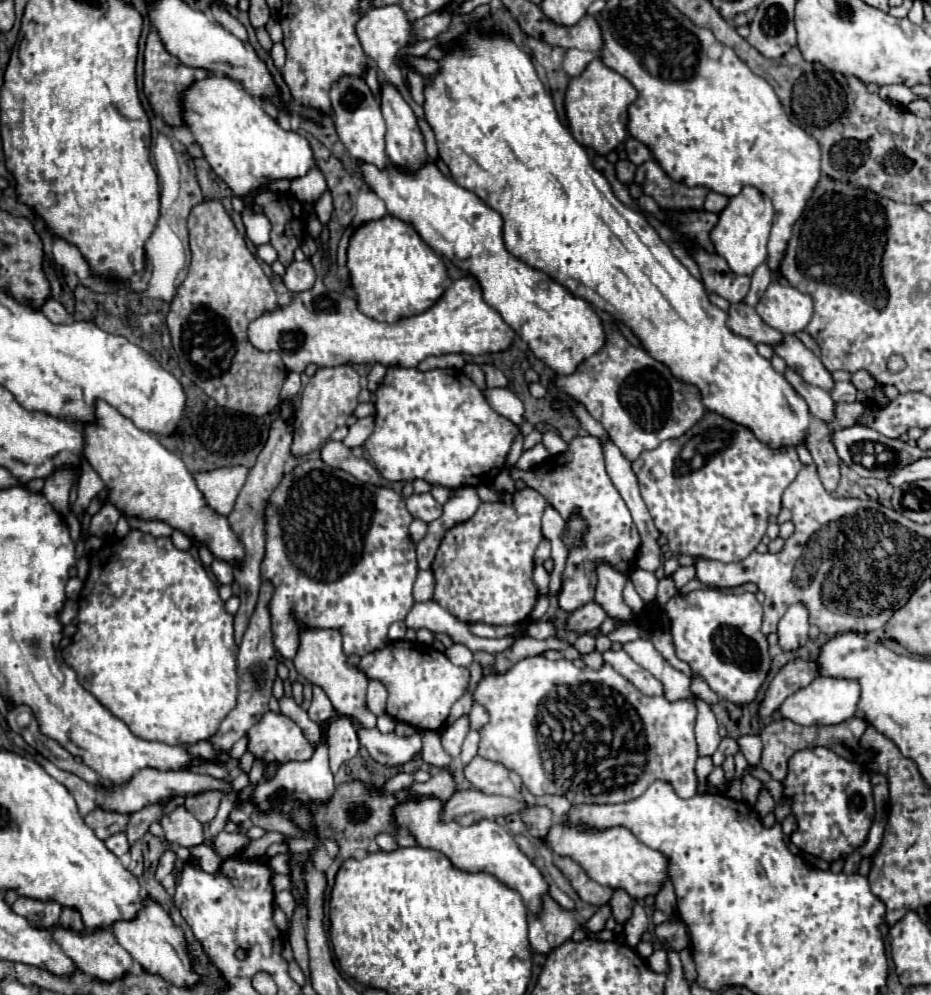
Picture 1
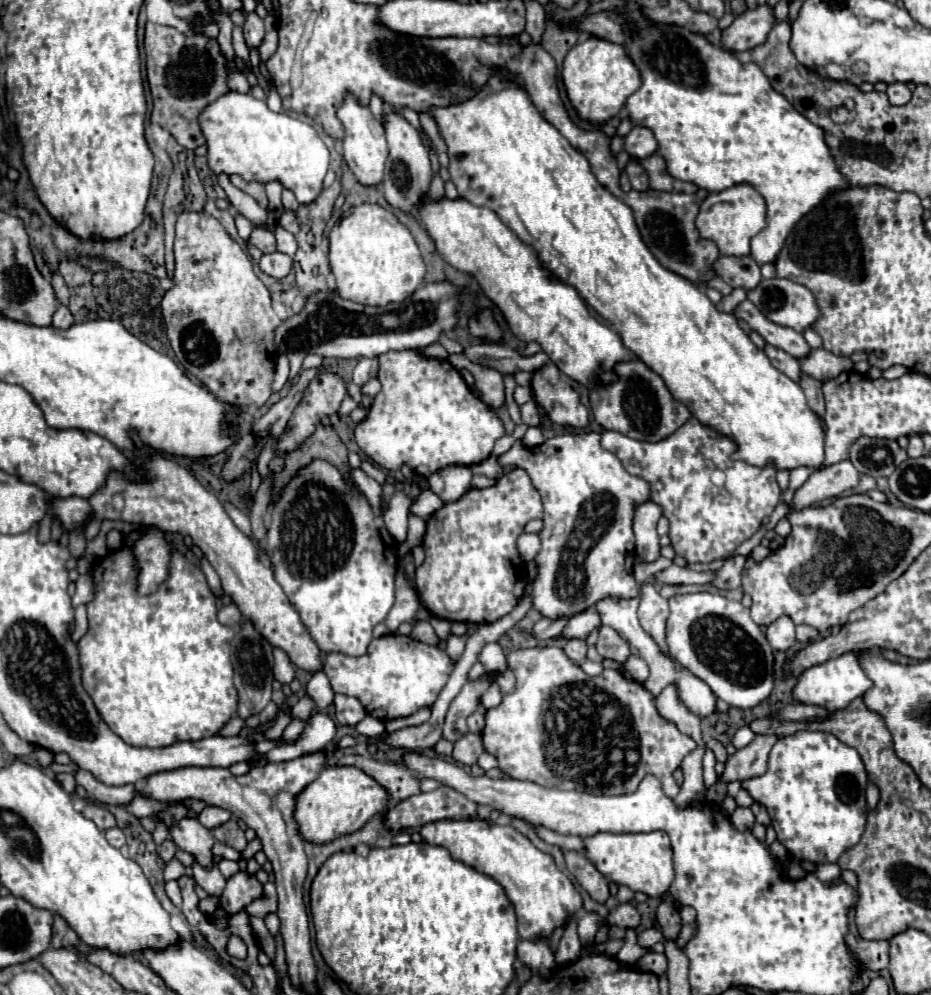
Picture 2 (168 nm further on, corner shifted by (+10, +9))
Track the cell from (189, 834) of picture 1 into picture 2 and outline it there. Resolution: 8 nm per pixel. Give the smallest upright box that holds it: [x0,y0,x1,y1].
[170,818,216,870]

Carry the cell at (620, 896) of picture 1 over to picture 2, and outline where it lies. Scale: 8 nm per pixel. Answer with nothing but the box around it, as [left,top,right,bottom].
[608,904,640,928]

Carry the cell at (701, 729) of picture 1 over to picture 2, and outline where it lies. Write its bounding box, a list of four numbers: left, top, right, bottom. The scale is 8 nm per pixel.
[638,584,668,652]

